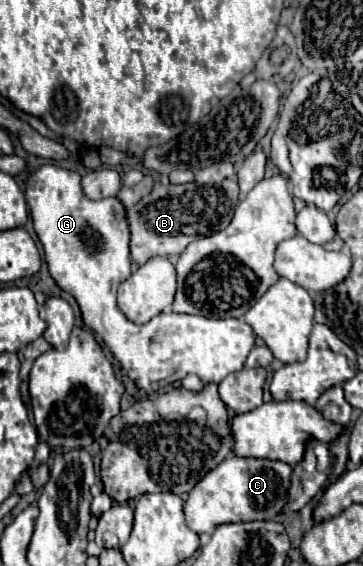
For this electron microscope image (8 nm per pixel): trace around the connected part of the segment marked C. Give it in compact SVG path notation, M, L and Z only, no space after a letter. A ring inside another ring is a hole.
M229 455L211 473L207 473L185 501L185 521L195 533L211 535L221 523L269 521L281 515L287 505L293 467L283 461Z

